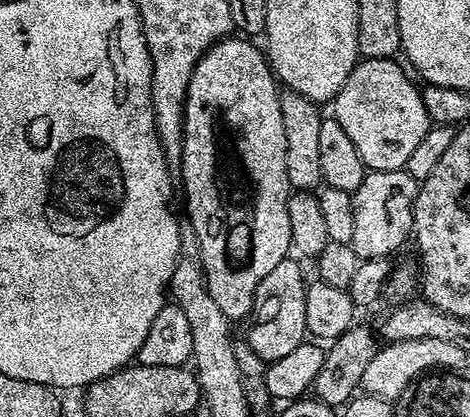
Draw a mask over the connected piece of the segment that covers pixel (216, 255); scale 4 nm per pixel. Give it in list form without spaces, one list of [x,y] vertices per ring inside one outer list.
[[[229,35],[223,41],[214,43],[202,55],[202,59],[194,67],[194,75],[190,75],[190,83],[186,87],[184,100],[184,138],[182,139],[182,159],[178,170],[178,181],[184,184],[184,201],[188,204],[187,224],[191,225],[194,235],[198,235],[198,247],[202,251],[202,263],[206,271],[206,283],[214,303],[222,311],[222,315],[236,323],[239,317],[247,318],[252,311],[252,304],[258,291],[258,283],[266,279],[267,273],[278,263],[282,263],[289,256],[292,249],[290,235],[290,211],[288,198],[290,186],[288,184],[288,168],[286,167],[286,127],[282,127],[282,107],[280,106],[281,86],[278,84],[272,66],[263,48],[251,45],[251,40],[240,35]]]

